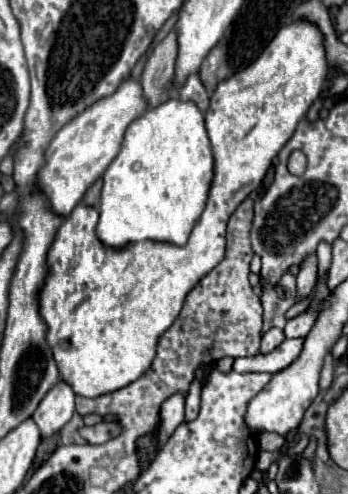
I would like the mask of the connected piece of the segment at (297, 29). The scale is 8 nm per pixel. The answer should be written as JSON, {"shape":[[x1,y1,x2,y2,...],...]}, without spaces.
{"shape":[[298,20,280,28,278,36,274,36,256,62,216,86,206,112,206,130,214,152,214,180,208,192,206,208,184,246,154,240,130,242,120,248,104,246,96,236,98,210,86,206,84,202,80,202,62,222,48,250,48,274,38,292,38,306,40,318,48,326,46,342,56,360,60,378,78,396,96,398,110,394,138,380,138,376,150,368,156,356,158,336,176,320,190,288,194,288,194,284,224,258,226,226,232,212,252,190,260,186,274,156,290,140,300,118,306,116,308,108,318,98,326,80,326,66,322,34,314,28,314,24]]}

